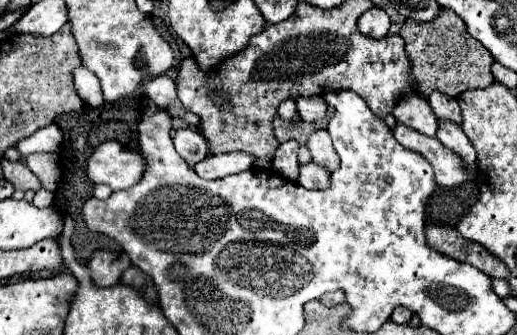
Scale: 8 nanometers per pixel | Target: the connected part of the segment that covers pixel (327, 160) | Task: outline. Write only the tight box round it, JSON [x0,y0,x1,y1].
[307,130,339,172]

